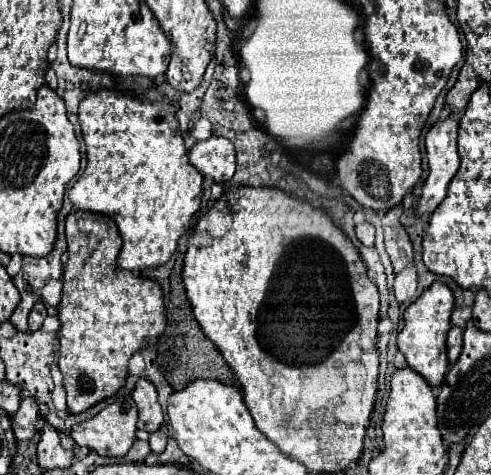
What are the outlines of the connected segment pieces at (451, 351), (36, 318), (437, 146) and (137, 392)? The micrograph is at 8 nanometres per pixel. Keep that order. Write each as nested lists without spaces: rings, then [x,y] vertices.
[[[453,326],[447,334],[447,356],[449,356],[449,364],[455,364],[455,360],[459,358],[459,352],[463,348],[463,330]]]
[[[43,302],[35,304],[35,308],[33,308],[31,314],[29,314],[29,330],[39,330],[41,324],[43,324],[43,320],[45,320],[45,316],[47,316],[45,304],[43,304]]]
[[[451,116],[447,120],[435,122],[425,138],[429,176],[423,184],[423,194],[419,198],[417,214],[433,212],[447,194],[447,186],[455,172],[459,170],[457,154],[457,128],[459,122]]]
[[[147,378],[137,380],[137,386],[133,390],[133,400],[139,408],[137,428],[155,432],[163,424],[163,410],[159,406],[157,392],[155,392],[155,386],[151,384],[151,380],[147,380]]]

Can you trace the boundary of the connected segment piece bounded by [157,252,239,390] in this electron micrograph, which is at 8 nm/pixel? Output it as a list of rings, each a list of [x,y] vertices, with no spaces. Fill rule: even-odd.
[[[179,252],[175,258],[175,266],[171,270],[171,294],[169,294],[169,302],[167,302],[167,326],[165,326],[165,332],[159,336],[159,356],[157,356],[159,370],[163,372],[167,382],[173,386],[173,390],[183,390],[189,382],[199,380],[199,378],[213,378],[213,380],[219,380],[219,382],[229,384],[229,386],[239,386],[235,374],[225,364],[223,356],[215,348],[215,344],[211,340],[207,340],[207,336],[203,334],[203,330],[199,328],[199,324],[191,312],[191,304],[185,296],[185,288],[181,282],[183,258],[185,258],[185,254]]]

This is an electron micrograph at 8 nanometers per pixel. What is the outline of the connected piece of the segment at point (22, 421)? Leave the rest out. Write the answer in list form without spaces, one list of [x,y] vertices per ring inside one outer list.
[[[23,398],[19,412],[11,416],[11,426],[17,440],[29,440],[35,436],[35,422],[37,422],[37,402],[33,398]]]

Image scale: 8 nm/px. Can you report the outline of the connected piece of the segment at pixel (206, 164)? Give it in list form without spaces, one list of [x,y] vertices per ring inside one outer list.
[[[211,136],[189,150],[191,164],[217,184],[225,184],[235,174],[235,148],[227,138]]]

